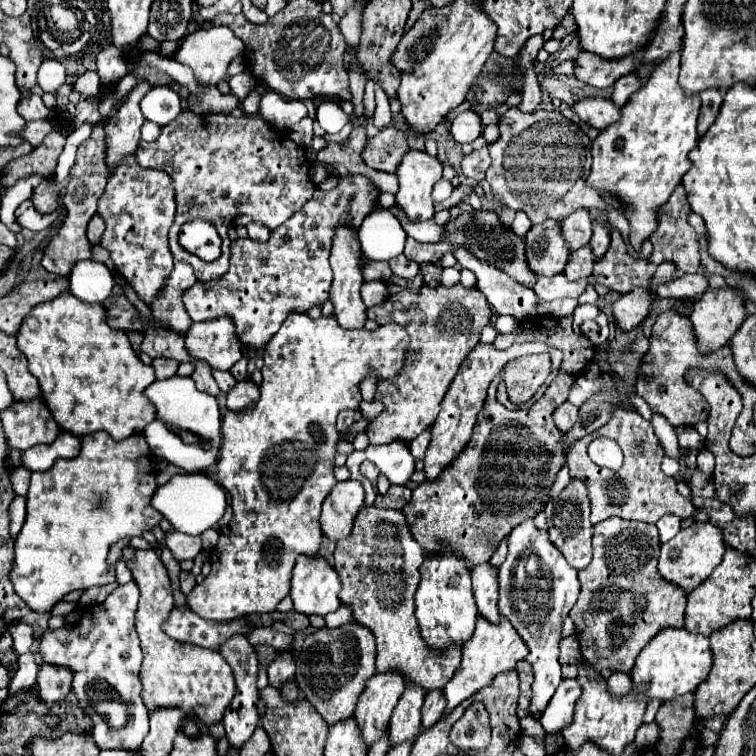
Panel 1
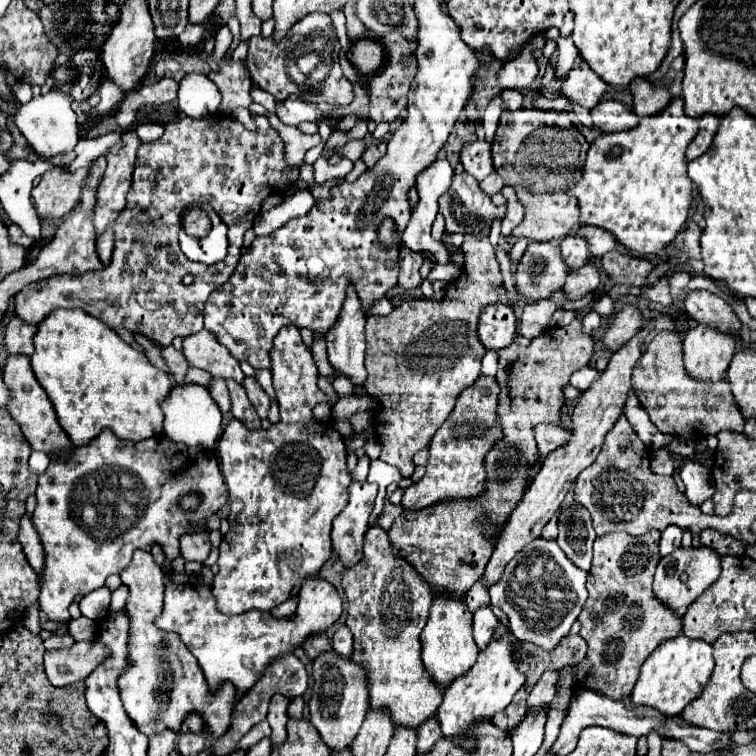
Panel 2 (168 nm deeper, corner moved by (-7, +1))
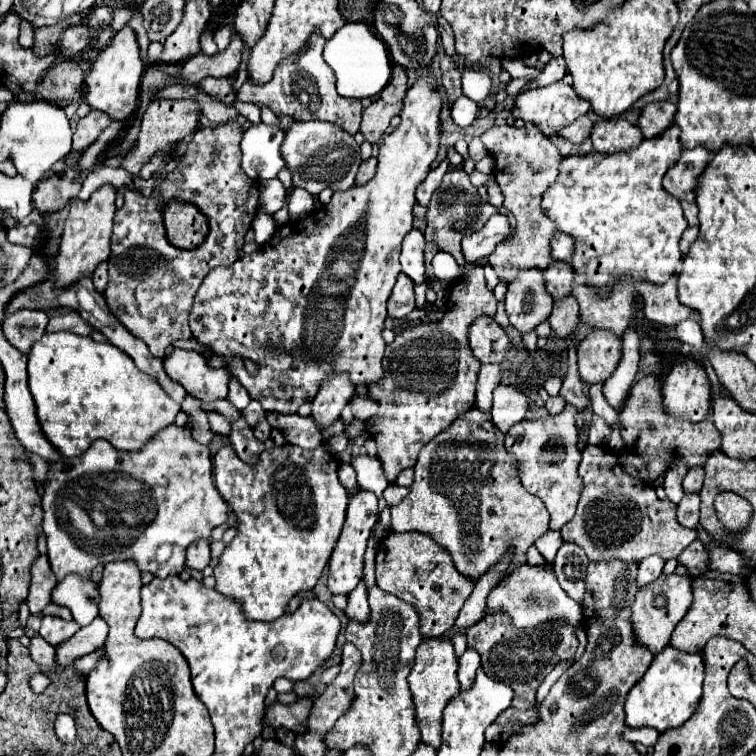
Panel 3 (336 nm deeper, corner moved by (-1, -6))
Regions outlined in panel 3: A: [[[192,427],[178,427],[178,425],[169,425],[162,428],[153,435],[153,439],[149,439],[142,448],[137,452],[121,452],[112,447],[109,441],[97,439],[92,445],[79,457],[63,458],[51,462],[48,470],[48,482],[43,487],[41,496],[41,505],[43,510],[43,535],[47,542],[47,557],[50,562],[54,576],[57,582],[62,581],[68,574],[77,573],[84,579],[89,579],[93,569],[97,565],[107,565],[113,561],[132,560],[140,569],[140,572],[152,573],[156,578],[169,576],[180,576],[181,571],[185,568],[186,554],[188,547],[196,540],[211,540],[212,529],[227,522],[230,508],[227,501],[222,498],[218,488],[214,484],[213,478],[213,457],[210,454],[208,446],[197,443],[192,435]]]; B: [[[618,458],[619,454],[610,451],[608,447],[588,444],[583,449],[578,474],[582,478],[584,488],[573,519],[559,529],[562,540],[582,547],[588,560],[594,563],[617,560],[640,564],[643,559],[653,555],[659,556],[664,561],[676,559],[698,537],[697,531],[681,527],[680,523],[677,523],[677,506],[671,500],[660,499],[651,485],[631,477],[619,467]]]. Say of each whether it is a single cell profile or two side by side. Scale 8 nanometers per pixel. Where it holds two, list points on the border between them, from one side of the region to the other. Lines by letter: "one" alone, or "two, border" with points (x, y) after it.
A: one
B: one

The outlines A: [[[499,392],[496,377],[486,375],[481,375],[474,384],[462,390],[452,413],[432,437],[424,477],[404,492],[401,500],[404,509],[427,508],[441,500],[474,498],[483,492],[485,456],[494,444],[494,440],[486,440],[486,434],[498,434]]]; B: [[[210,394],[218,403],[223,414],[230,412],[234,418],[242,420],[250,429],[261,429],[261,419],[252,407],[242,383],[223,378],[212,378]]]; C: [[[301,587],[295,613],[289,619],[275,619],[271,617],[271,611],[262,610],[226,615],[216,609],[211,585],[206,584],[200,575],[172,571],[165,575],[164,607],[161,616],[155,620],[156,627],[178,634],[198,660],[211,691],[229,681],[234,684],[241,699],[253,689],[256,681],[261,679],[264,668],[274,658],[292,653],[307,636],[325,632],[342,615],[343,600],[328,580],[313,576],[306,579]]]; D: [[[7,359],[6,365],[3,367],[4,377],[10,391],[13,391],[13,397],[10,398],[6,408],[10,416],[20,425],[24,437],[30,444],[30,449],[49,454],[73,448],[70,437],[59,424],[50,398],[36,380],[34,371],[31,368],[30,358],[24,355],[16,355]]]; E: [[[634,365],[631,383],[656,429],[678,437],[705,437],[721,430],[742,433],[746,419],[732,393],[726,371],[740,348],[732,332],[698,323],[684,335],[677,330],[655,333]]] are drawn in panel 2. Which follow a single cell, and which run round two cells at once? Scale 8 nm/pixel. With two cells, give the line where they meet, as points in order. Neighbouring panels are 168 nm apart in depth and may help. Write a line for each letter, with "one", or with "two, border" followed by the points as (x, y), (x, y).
A: one
B: two, border (225, 381), (229, 396), (231, 410)
C: one
D: one
E: two, border (683, 335), (683, 363), (685, 369), (692, 376), (705, 380), (715, 380), (725, 376)

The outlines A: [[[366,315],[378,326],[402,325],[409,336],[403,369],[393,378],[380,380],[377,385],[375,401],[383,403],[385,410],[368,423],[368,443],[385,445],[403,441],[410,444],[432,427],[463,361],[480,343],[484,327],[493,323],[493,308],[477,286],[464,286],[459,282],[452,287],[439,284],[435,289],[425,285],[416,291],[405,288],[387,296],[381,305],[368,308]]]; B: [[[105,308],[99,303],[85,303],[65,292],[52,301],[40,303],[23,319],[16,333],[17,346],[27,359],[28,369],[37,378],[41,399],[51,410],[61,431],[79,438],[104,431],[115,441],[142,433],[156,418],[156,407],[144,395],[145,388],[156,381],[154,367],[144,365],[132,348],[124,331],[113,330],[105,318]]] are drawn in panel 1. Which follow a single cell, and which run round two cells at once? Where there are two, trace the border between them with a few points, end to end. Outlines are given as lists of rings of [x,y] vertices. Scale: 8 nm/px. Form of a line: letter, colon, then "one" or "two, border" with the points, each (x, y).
A: one
B: one

